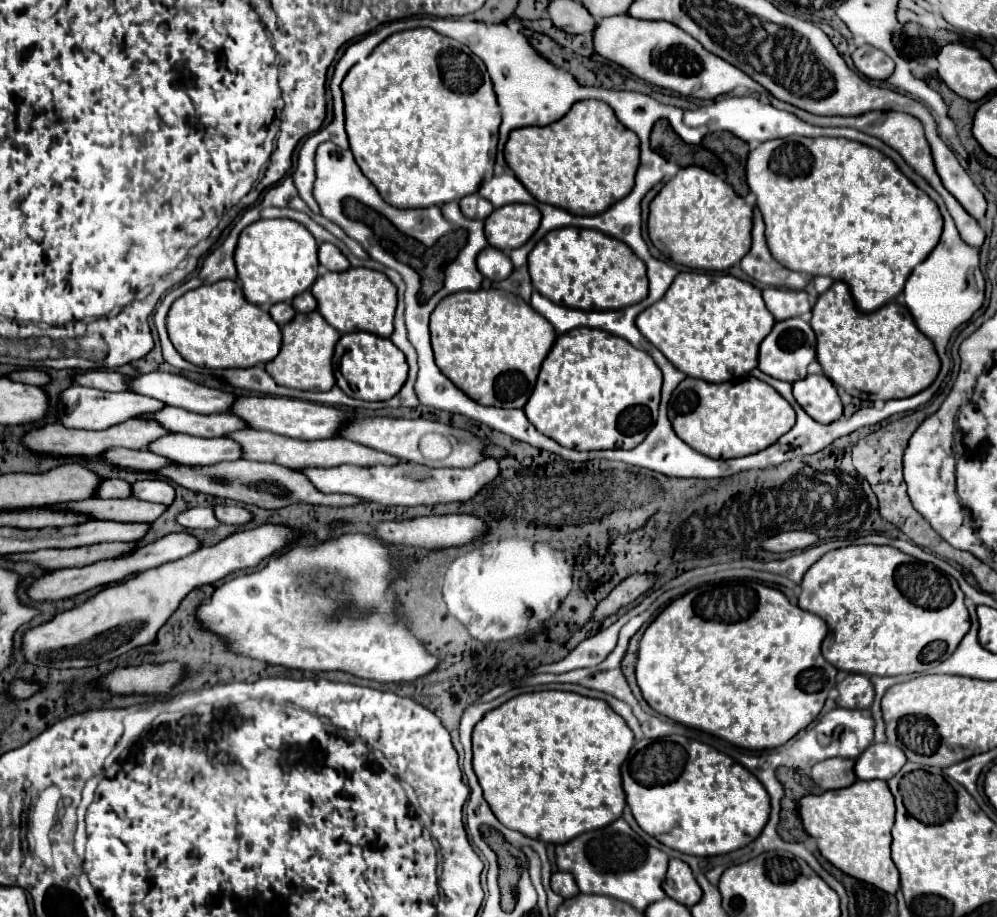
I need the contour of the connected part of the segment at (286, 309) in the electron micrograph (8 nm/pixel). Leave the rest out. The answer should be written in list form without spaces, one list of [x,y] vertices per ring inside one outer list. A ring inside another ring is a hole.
[[[280,302],[280,304],[274,304],[274,306],[270,308],[270,316],[272,316],[274,322],[278,322],[280,326],[288,324],[288,322],[294,318],[294,314],[296,314],[296,310],[294,310],[292,304],[288,304],[288,302]]]

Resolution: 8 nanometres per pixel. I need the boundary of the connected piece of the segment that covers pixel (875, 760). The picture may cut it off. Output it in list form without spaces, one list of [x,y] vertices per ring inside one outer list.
[[[872,744],[856,760],[854,772],[860,780],[890,780],[906,764],[904,752],[892,744]]]

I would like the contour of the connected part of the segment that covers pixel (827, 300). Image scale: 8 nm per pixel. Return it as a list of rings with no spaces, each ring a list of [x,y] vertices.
[[[834,282],[824,294],[820,294],[818,302],[812,308],[812,330],[816,332],[816,360],[820,362],[824,374],[836,384],[842,386],[850,396],[862,400],[894,400],[908,398],[924,388],[928,388],[940,372],[940,360],[932,346],[932,342],[916,328],[912,314],[906,306],[898,302],[890,302],[874,312],[862,312],[856,308],[856,302],[844,282]]]

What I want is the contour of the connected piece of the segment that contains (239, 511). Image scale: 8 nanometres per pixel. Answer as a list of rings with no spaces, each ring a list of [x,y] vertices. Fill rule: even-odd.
[[[214,506],[214,514],[218,518],[218,522],[222,524],[246,524],[252,520],[252,514],[246,508],[240,506]]]

